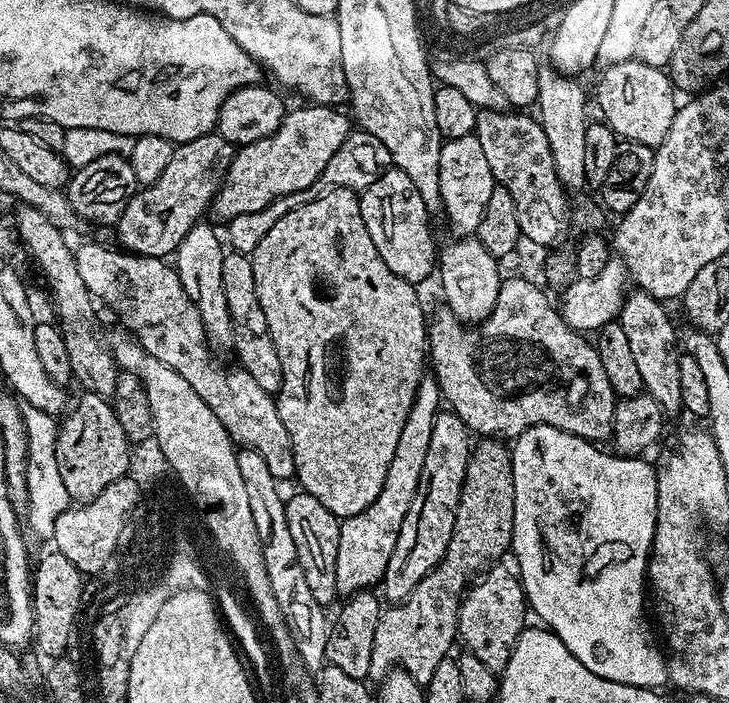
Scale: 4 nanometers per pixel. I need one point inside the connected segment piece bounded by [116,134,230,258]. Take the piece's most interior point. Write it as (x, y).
(153, 222)

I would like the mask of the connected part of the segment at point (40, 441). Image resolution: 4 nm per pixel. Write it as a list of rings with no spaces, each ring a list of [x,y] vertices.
[[[25,407],[24,425],[26,426],[26,442],[28,443],[28,465],[26,466],[26,490],[28,491],[28,503],[26,511],[28,511],[28,520],[26,516],[26,524],[32,527],[32,532],[40,540],[46,542],[52,540],[54,534],[54,526],[58,522],[58,518],[70,506],[68,495],[66,494],[66,486],[62,483],[62,474],[58,470],[58,458],[56,457],[56,429],[58,420],[55,415],[43,413],[42,410]]]

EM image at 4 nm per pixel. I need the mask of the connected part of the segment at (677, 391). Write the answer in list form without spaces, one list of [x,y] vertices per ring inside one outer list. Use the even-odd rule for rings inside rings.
[[[632,290],[624,297],[624,307],[620,310],[618,323],[630,341],[630,350],[634,362],[638,366],[638,374],[642,374],[644,392],[658,402],[665,414],[680,412],[682,408],[682,385],[678,375],[678,332],[668,321],[668,312],[661,301],[639,290]]]

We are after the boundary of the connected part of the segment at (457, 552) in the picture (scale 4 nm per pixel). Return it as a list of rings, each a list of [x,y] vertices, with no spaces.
[[[496,438],[481,439],[473,447],[468,458],[464,479],[464,493],[460,496],[453,536],[444,557],[437,562],[414,590],[400,603],[385,607],[380,613],[378,630],[374,630],[374,654],[370,654],[368,676],[383,678],[392,669],[404,669],[421,686],[426,686],[433,676],[438,662],[449,659],[452,643],[457,643],[460,627],[460,602],[477,574],[495,565],[503,552],[512,547],[512,523],[514,522],[514,482],[512,481],[512,457],[507,447],[503,448]]]

